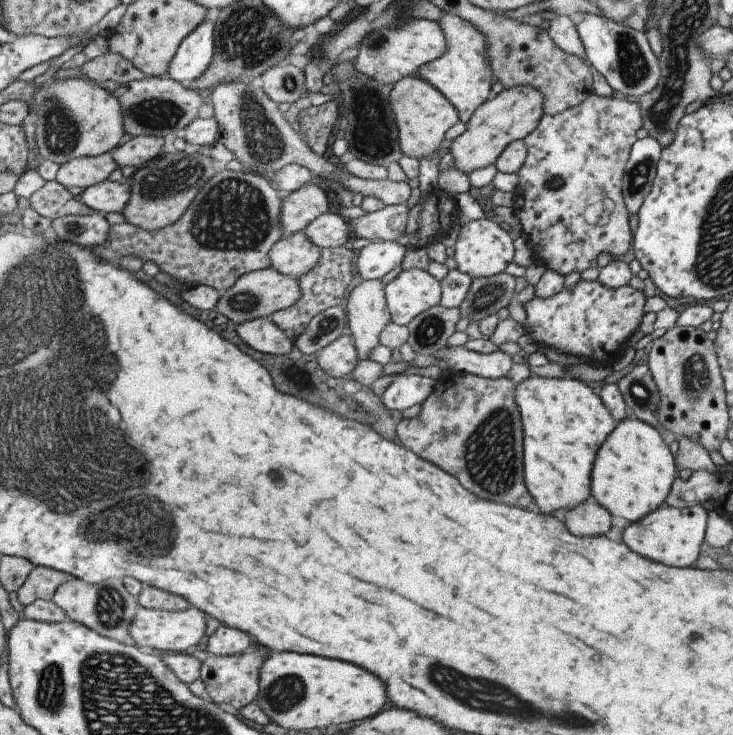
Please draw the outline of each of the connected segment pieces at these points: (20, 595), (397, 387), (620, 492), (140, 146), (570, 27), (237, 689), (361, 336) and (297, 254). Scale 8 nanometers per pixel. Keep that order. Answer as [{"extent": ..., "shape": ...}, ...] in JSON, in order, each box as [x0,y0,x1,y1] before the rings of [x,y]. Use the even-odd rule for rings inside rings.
[{"extent":[15,566,74,606],"shape":[[[34,566],[27,578],[15,591],[17,601],[25,606],[33,600],[43,599],[51,601],[53,592],[59,584],[65,584],[67,580],[73,580],[74,576],[42,566]]]},{"extent":[381,374,435,412],"shape":[[[397,374],[381,394],[381,403],[383,403],[389,410],[403,412],[403,410],[405,410],[405,408],[409,408],[409,406],[423,402],[423,400],[431,394],[434,382],[435,380],[431,378],[421,377],[415,374]]]},{"extent":[589,416,677,523],"shape":[[[627,416],[616,422],[615,428],[612,428],[609,436],[603,440],[603,444],[599,444],[595,452],[589,480],[590,497],[597,504],[601,504],[611,516],[623,518],[630,523],[637,522],[665,503],[667,494],[671,490],[671,484],[677,477],[674,474],[673,458],[669,451],[668,441],[656,427],[652,427],[643,420]]]},{"extent":[109,135,164,167],"shape":[[[137,135],[121,146],[116,146],[113,152],[109,152],[117,167],[122,166],[143,166],[151,158],[161,155],[161,146],[164,138],[149,135]]]},{"extent":[546,15,586,60],"shape":[[[554,15],[549,21],[549,27],[546,29],[547,36],[551,37],[551,42],[571,56],[578,56],[581,60],[586,60],[583,45],[579,40],[575,20],[573,17]]]},{"extent":[199,650,263,712],"shape":[[[247,650],[237,655],[208,655],[200,663],[199,679],[203,682],[205,691],[218,706],[237,712],[246,704],[253,703],[259,696],[259,668],[263,664],[263,656],[256,650]]]},{"extent":[345,279,391,360],"shape":[[[363,279],[347,294],[345,318],[359,360],[379,346],[379,330],[391,322],[381,280]]]},{"extent":[267,232,321,279],"shape":[[[294,232],[271,245],[267,252],[269,267],[277,270],[281,276],[297,279],[317,264],[319,252],[321,249],[315,244],[311,246],[303,232]]]}]

